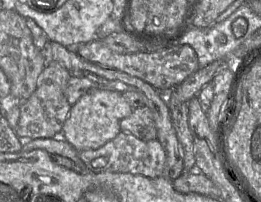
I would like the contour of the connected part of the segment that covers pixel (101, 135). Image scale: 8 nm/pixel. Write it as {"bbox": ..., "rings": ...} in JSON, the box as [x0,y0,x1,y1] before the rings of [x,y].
{"bbox":[60,87,133,151],"rings":[[[96,87],[72,105],[63,124],[60,137],[77,151],[97,149],[114,139],[120,130],[120,121],[131,115],[133,108],[123,97],[122,92]]]}

